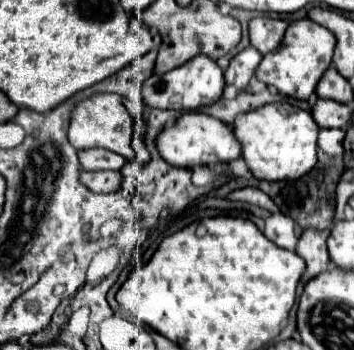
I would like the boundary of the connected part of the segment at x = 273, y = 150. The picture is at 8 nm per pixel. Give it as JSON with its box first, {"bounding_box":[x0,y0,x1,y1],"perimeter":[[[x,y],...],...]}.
{"bounding_box":[235,103,319,181],"perimeter":[[[271,103],[235,119],[235,135],[243,147],[243,159],[257,179],[295,181],[307,175],[317,163],[319,127],[309,111],[287,103]]]}

